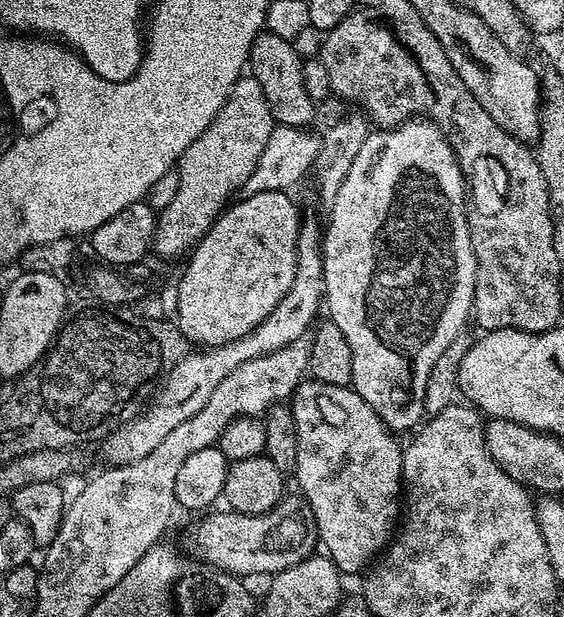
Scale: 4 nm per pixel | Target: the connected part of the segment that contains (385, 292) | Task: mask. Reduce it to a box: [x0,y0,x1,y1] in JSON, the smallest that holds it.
[322,118,476,433]

